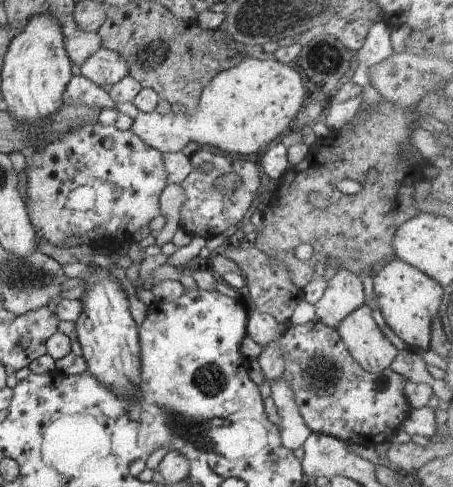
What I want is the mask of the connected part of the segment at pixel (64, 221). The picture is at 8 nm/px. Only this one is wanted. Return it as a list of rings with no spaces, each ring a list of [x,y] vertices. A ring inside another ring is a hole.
[[[94,119],[91,123],[87,123],[83,126],[77,126],[66,133],[62,133],[58,139],[50,141],[50,143],[44,143],[43,146],[37,147],[33,154],[27,152],[26,160],[28,167],[26,167],[27,186],[26,193],[28,196],[28,217],[32,222],[32,227],[36,231],[36,245],[38,246],[41,239],[45,239],[48,243],[57,247],[66,247],[64,240],[66,237],[77,236],[81,239],[80,245],[89,245],[96,249],[108,249],[111,252],[116,252],[115,249],[121,247],[121,245],[130,245],[133,242],[133,233],[150,225],[150,222],[161,214],[160,211],[160,196],[162,191],[166,189],[168,185],[168,173],[166,173],[166,165],[164,165],[164,153],[159,152],[146,145],[144,141],[138,135],[132,133],[132,129],[119,130],[116,126],[105,126],[100,123],[98,119]],[[104,139],[112,139],[112,147],[104,147]]]

